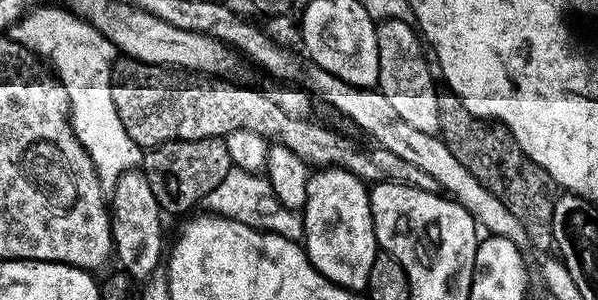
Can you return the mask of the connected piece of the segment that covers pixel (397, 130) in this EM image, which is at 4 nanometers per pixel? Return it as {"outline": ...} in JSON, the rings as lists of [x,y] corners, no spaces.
{"outline":[[[316,70],[314,74],[311,79],[315,86],[314,94],[319,94],[329,106],[336,107],[341,114],[352,119],[371,138],[372,144],[389,149],[389,153],[397,153],[397,157],[437,177],[440,188],[456,203],[460,203],[484,232],[509,237],[509,241],[520,245],[527,243],[527,234],[525,229],[521,229],[521,221],[517,221],[517,217],[509,213],[509,209],[505,209],[505,205],[501,205],[501,201],[497,201],[497,197],[493,197],[493,193],[489,193],[489,189],[485,189],[485,185],[481,185],[481,181],[477,181],[477,177],[473,177],[473,173],[469,173],[469,169],[465,169],[465,165],[453,157],[453,153],[449,153],[439,135],[421,133],[421,129],[408,125],[378,89],[354,87],[328,71]]]}

